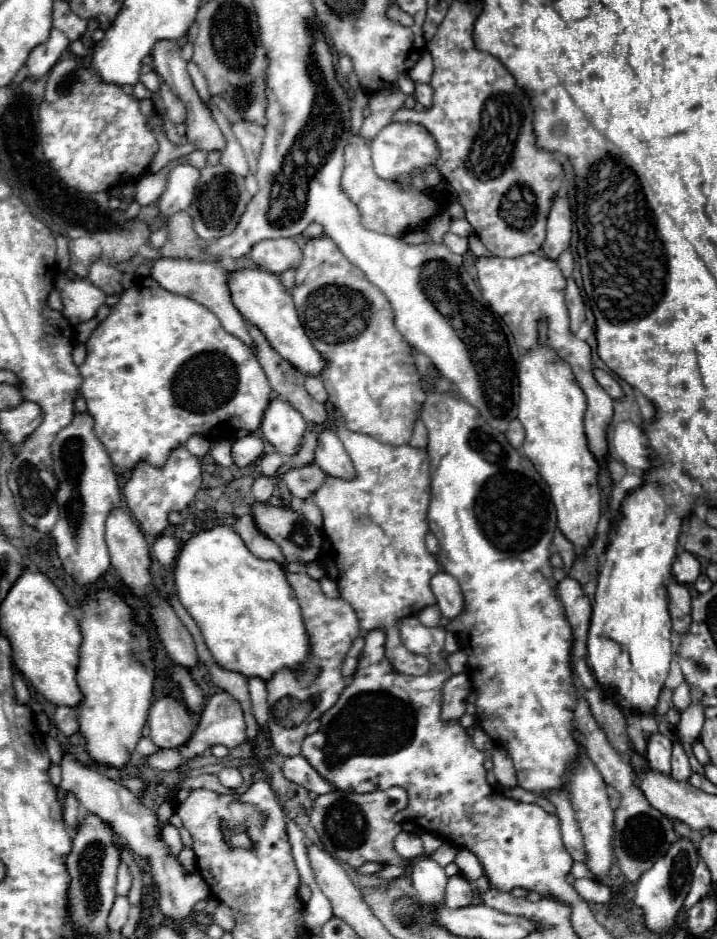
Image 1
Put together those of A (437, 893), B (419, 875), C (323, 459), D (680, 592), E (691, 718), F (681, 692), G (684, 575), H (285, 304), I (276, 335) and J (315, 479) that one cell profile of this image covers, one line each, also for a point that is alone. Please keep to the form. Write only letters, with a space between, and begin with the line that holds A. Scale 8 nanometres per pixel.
A B
C
D
E
F
G
H I
J

